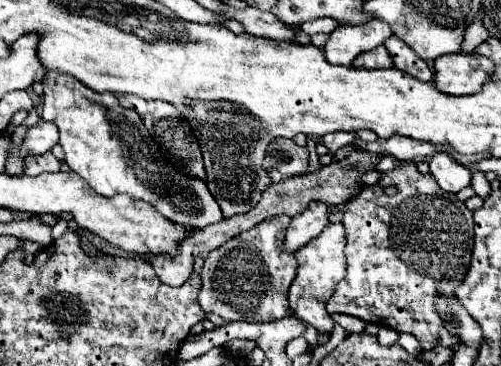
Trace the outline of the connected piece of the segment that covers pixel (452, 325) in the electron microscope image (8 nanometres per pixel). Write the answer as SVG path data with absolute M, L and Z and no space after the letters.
M435 296L435 310L439 312L443 326L457 336L463 344L471 346L471 348L479 348L483 342L483 334L479 324L475 324L475 320L471 320L471 316L467 314L467 310L463 308L463 304L459 304L459 300L449 300L445 296Z

